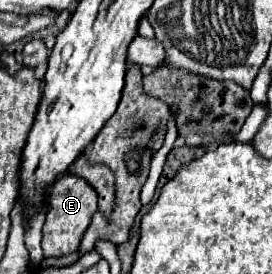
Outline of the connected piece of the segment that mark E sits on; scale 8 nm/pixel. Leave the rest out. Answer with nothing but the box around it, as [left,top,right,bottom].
[42,173,98,257]

